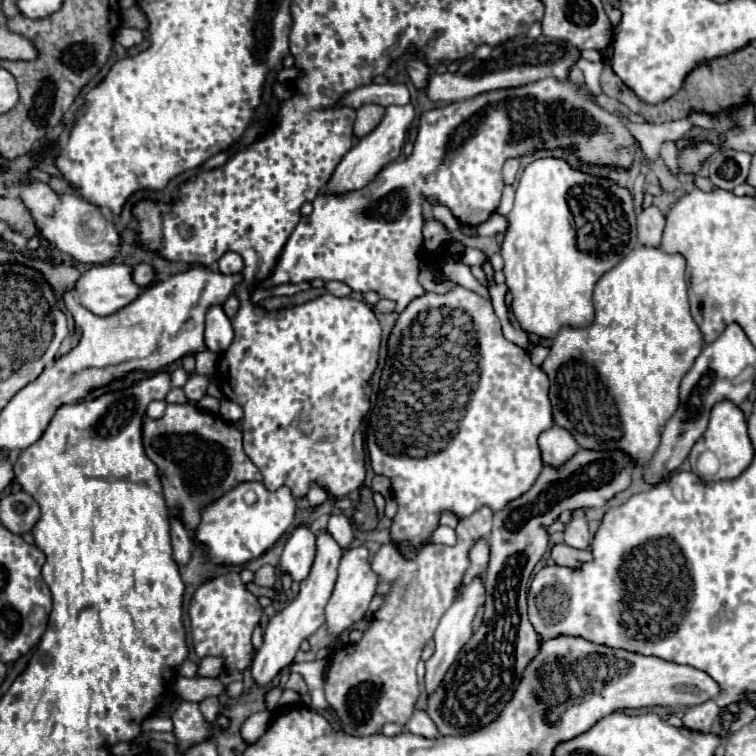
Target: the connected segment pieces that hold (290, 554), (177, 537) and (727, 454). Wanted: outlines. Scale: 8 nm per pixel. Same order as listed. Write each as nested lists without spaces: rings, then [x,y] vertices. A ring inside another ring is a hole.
[[[309,524],[293,528],[279,562],[283,570],[283,586],[291,586],[293,580],[301,582],[309,574],[315,558],[315,540],[317,536],[311,532]]]
[[[171,516],[171,544],[173,544],[173,560],[179,566],[185,566],[191,558],[191,534],[185,530],[185,526],[181,524],[179,518]]]
[[[723,400],[723,402],[717,402],[717,404],[713,406],[707,432],[705,432],[705,434],[697,440],[697,444],[693,446],[693,450],[691,450],[691,454],[689,454],[689,460],[691,460],[691,470],[693,470],[701,480],[705,480],[705,482],[737,478],[737,476],[741,476],[741,474],[747,470],[749,462],[753,460],[753,446],[751,446],[751,440],[749,440],[749,436],[747,436],[747,422],[745,422],[745,418],[743,418],[743,412],[741,412],[733,402]],[[705,450],[711,450],[711,452],[719,458],[719,462],[721,462],[719,472],[717,472],[715,476],[705,476],[705,474],[701,474],[701,472],[697,470],[697,458],[699,458],[699,454],[705,452]]]

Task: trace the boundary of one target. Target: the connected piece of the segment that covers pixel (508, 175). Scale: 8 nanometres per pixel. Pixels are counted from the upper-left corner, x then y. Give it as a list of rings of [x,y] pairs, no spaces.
[[[507,160],[505,166],[503,166],[503,182],[513,186],[515,180],[517,180],[517,174],[519,174],[519,160]]]

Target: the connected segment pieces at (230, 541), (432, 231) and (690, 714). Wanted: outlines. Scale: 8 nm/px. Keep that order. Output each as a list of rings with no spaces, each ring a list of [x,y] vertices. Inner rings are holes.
[[[243,482],[203,510],[203,520],[197,528],[197,540],[207,544],[209,560],[213,562],[245,564],[251,558],[259,558],[263,552],[267,552],[283,536],[283,532],[291,528],[295,520],[295,508],[297,500],[293,494],[289,494],[287,486],[271,492],[263,486],[263,482]],[[247,490],[257,494],[253,504],[243,500]]]
[[[437,220],[425,222],[423,238],[425,238],[425,240],[423,240],[423,246],[425,246],[427,252],[435,252],[443,240],[449,240],[445,226],[443,226],[441,222],[437,222]]]
[[[713,700],[701,704],[701,706],[693,706],[685,712],[683,716],[683,726],[689,728],[689,730],[701,730],[703,734],[707,734],[711,730],[711,724],[713,720],[717,718],[719,714],[719,708]]]

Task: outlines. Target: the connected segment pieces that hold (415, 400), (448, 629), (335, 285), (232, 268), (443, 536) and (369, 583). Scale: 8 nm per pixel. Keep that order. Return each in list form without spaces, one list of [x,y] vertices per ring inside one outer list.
[[[461,286],[447,294],[427,292],[399,314],[389,338],[377,402],[367,418],[371,466],[375,474],[391,478],[393,496],[399,502],[399,512],[391,524],[391,538],[399,550],[419,546],[437,528],[439,516],[445,510],[459,518],[473,514],[481,506],[497,512],[533,486],[543,468],[537,436],[553,426],[547,390],[547,374],[531,364],[525,350],[503,338],[491,302],[475,292]]]
[[[475,578],[469,586],[465,586],[463,594],[459,600],[455,600],[451,604],[451,608],[445,612],[445,616],[441,618],[437,630],[435,630],[435,636],[433,636],[433,642],[435,642],[435,652],[433,656],[425,662],[425,692],[431,694],[443,680],[443,676],[447,674],[449,666],[455,662],[459,650],[465,646],[465,642],[471,638],[471,622],[475,618],[475,612],[477,608],[485,602],[485,586],[481,582],[481,578]]]
[[[337,280],[325,282],[325,288],[327,288],[333,296],[351,296],[351,294],[353,294],[353,290],[351,290],[349,286],[345,286],[343,282],[337,282]]]
[[[225,252],[225,254],[221,256],[221,260],[217,262],[217,268],[219,268],[223,274],[241,272],[241,270],[243,270],[243,258],[241,258],[237,252]]]
[[[439,526],[425,542],[423,546],[427,544],[445,544],[445,546],[453,546],[455,544],[455,530],[449,528],[449,526]]]
[[[363,546],[359,548],[349,548],[343,558],[341,558],[341,564],[339,564],[339,576],[337,576],[337,582],[335,582],[335,590],[329,598],[329,604],[325,608],[325,616],[327,616],[327,628],[333,636],[339,636],[343,630],[351,628],[355,622],[359,622],[367,608],[369,608],[369,602],[371,598],[375,596],[375,590],[377,590],[377,574],[373,574],[371,570],[371,562],[369,562],[369,550],[365,550]]]

